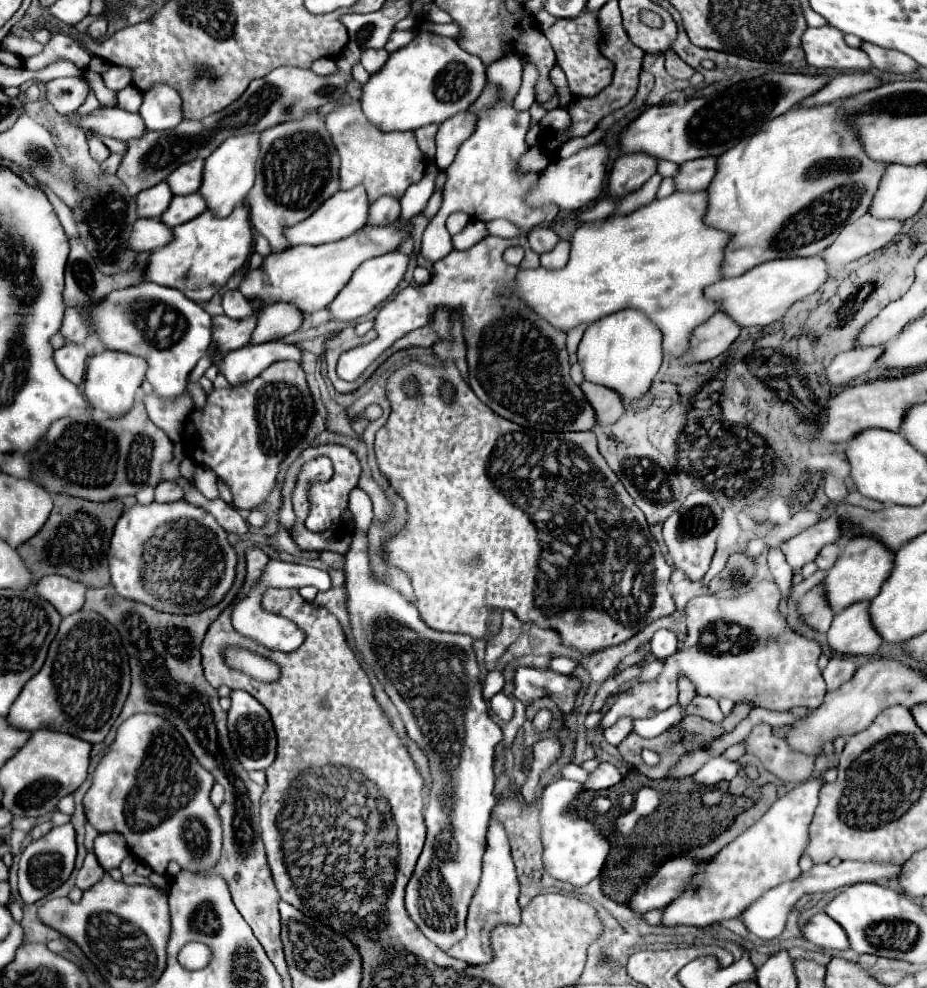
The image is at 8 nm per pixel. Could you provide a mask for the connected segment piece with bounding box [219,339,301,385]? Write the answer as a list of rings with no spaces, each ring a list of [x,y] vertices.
[[[275,339],[261,345],[247,345],[243,349],[229,351],[219,367],[231,385],[241,385],[257,377],[275,361],[299,361],[299,359],[301,351],[297,345]]]

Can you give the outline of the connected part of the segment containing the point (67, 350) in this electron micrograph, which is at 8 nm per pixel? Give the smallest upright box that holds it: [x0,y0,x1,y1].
[53,343,89,385]

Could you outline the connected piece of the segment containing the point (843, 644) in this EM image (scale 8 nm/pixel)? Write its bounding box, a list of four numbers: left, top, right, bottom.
[827,601,881,655]

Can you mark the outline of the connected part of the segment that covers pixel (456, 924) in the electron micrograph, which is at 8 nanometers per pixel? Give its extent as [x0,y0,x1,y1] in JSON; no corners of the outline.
[345,487,501,951]

